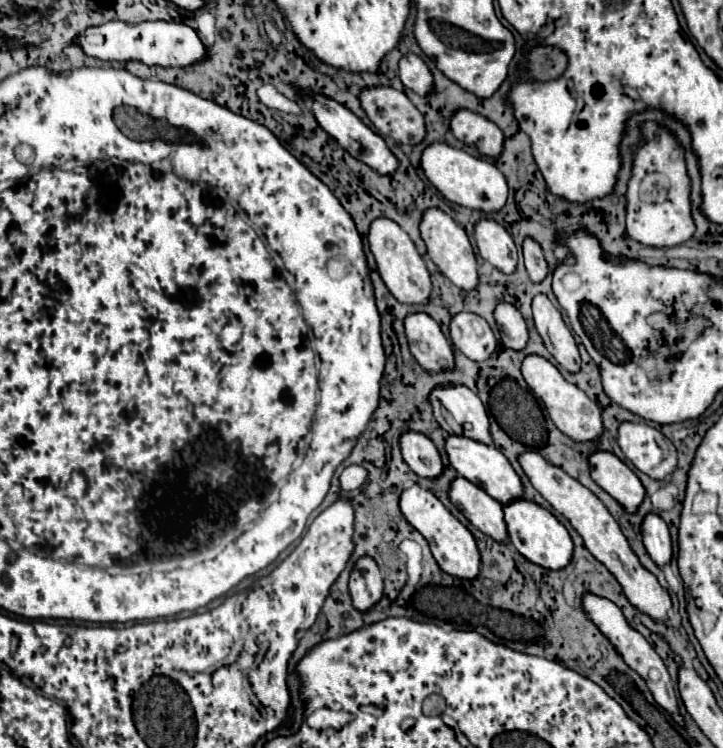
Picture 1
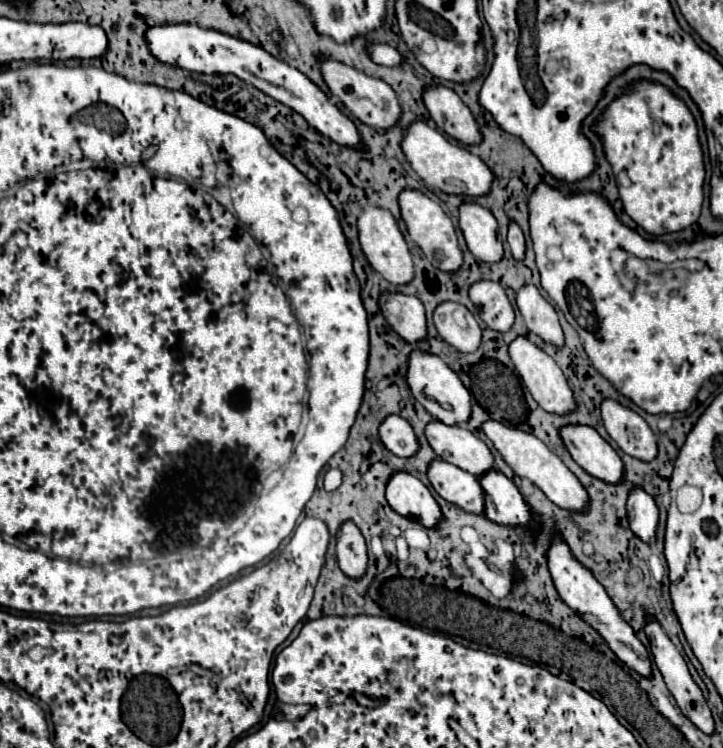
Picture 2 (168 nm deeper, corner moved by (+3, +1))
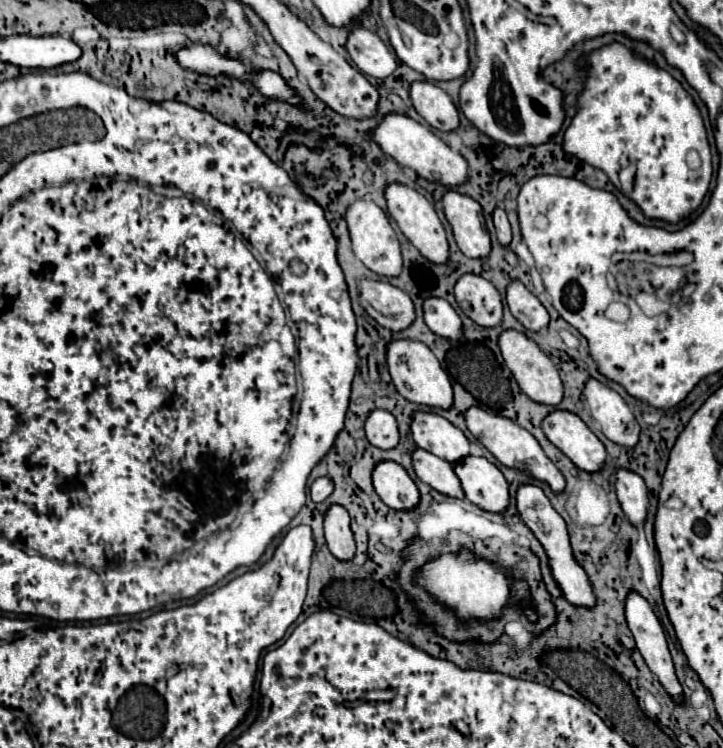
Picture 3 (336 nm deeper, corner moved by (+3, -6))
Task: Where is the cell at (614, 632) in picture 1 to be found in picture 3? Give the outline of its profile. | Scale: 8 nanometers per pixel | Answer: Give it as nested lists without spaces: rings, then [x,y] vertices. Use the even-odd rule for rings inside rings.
[[[524,483],[518,487],[516,491],[516,507],[518,513],[522,517],[522,521],[530,527],[530,531],[538,537],[538,541],[544,545],[548,557],[550,557],[550,567],[554,573],[556,583],[560,585],[560,589],[564,591],[564,597],[576,605],[576,607],[592,607],[594,605],[594,591],[590,587],[588,575],[584,573],[584,569],[576,563],[572,549],[570,549],[570,541],[568,541],[568,531],[566,531],[566,523],[564,519],[556,513],[556,509],[550,505],[548,497],[544,495],[544,491],[536,485]]]

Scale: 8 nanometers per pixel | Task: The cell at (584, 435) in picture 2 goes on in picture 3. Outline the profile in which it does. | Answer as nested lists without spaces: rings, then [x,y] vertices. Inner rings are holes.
[[[560,409],[548,413],[542,419],[542,431],[578,469],[594,473],[604,465],[606,449],[602,441],[576,413]]]

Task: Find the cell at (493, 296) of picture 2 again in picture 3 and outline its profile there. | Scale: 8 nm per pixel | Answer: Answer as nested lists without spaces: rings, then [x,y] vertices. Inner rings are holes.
[[[466,273],[454,285],[454,297],[474,323],[496,327],[502,321],[502,297],[496,287],[480,275]]]

